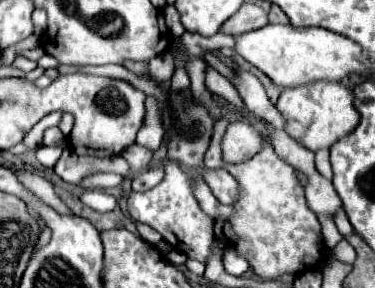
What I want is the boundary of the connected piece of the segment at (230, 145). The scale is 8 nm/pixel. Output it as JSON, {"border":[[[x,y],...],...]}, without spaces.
{"border":[[[247,121],[229,123],[227,131],[221,139],[223,163],[231,165],[231,163],[247,161],[259,151],[259,145],[261,145],[261,135],[259,135],[259,131],[253,129],[251,123],[247,123]]]}

